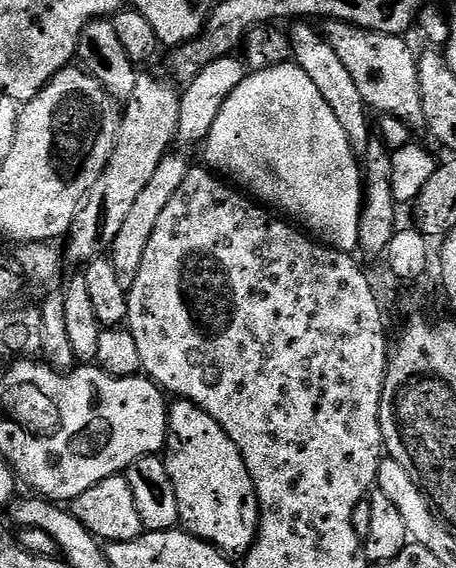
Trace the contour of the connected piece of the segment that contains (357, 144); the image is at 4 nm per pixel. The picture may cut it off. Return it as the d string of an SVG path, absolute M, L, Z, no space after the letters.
M299 21L292 26L295 28L290 28L289 38L293 62L301 69L305 69L305 73L309 73L309 81L317 85L321 97L325 97L329 109L333 109L333 114L337 116L341 129L345 129L345 137L349 137L349 145L355 151L356 156L362 157L367 152L369 141L373 138L373 123L372 120L371 123L367 120L368 105L361 97L361 92L358 91L357 84L353 82L353 77L349 77L349 69L341 65L341 57L337 57L326 34L321 33L320 28L318 31L309 24L310 22L307 21Z

